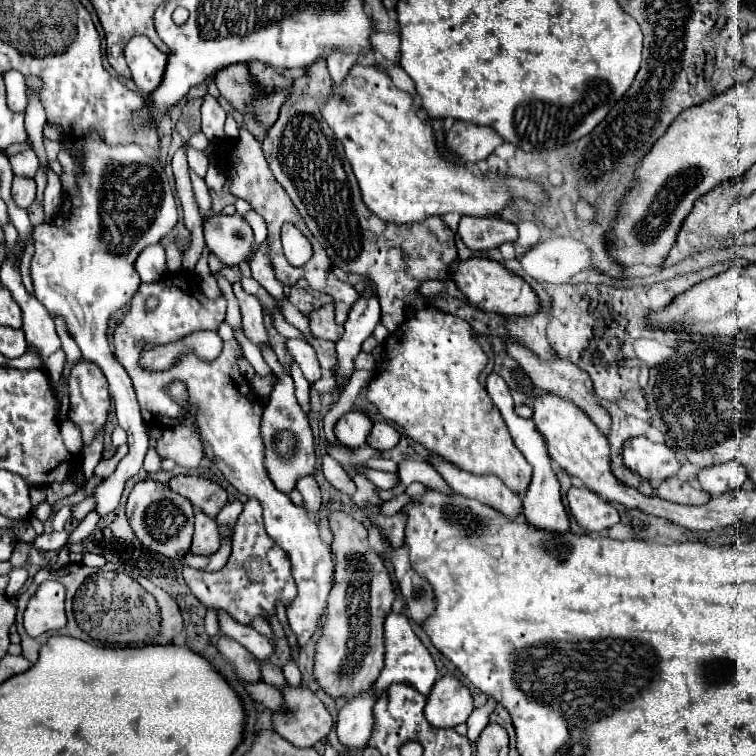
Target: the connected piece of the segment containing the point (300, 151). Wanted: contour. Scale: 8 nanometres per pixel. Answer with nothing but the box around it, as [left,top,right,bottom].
[261,58,457,332]

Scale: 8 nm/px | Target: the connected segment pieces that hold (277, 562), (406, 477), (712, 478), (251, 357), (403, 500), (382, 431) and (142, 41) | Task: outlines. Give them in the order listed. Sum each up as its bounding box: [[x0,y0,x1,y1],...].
[[183,498,297,624],[399,460,451,492],[697,462,747,496],[234,329,271,376],[379,494,409,514],[367,422,401,450],[125,36,167,94]]

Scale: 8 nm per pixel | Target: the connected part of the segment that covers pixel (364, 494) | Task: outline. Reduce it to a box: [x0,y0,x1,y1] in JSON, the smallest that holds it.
[352,475,381,507]

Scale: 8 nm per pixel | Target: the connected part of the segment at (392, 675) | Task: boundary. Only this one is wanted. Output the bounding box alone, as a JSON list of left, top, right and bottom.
[373,612,437,698]

